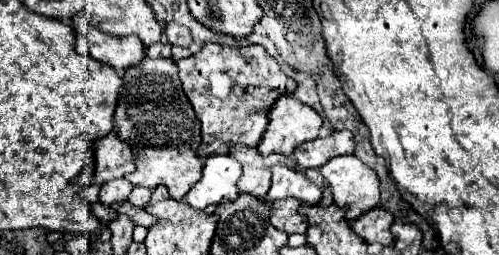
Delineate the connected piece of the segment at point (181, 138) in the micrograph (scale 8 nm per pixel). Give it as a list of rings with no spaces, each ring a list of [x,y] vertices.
[[[145,56],[137,66],[125,70],[115,110],[115,132],[133,150],[135,172],[125,176],[133,186],[155,188],[165,184],[169,194],[181,200],[201,178],[201,160],[195,154],[201,142],[199,128],[201,124],[183,92],[175,60]]]

